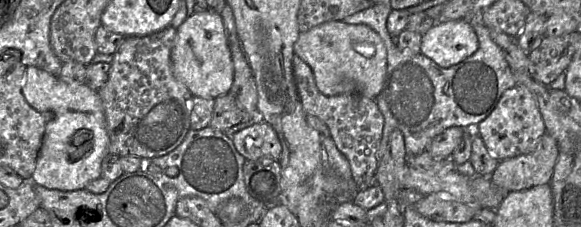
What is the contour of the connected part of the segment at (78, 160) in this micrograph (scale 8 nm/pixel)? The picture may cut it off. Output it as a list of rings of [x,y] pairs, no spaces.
[[[29,66],[22,93],[31,107],[49,117],[30,179],[47,189],[61,191],[84,189],[89,182],[98,179],[110,143],[104,107],[98,92],[86,83],[68,82],[60,76]]]

